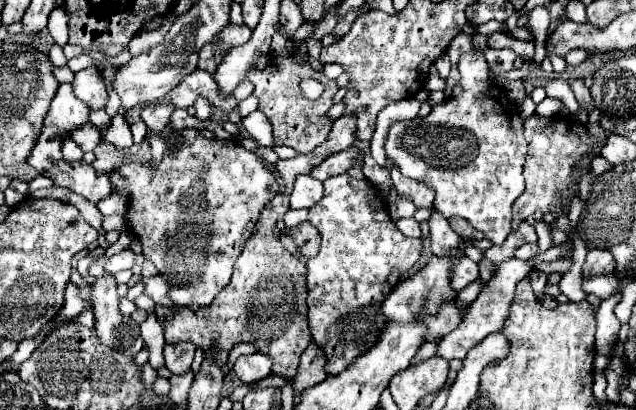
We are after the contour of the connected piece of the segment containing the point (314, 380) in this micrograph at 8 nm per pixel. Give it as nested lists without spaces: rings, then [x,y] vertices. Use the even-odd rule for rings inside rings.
[[[311,342],[307,346],[307,350],[301,354],[301,362],[299,362],[299,370],[297,376],[293,380],[295,392],[305,390],[309,386],[315,386],[319,382],[323,382],[327,378],[327,374],[323,372],[323,350],[319,350],[315,346],[315,342]]]

